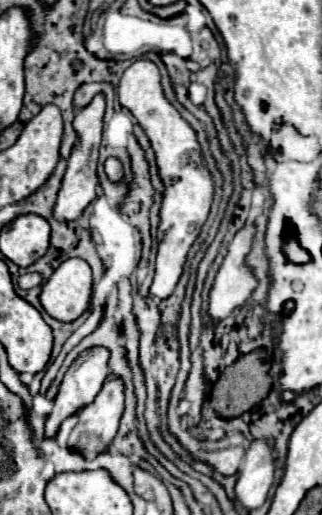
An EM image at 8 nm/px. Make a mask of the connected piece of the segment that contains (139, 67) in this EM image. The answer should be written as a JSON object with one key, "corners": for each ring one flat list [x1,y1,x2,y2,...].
{"corners":[[136,60,130,68,126,68,120,84,118,84,118,98,124,108,128,108,138,124,148,134,152,148,156,152,160,178,166,186,162,210,160,210,160,226,158,226,158,256,156,256,156,276,152,282,150,292,158,298,168,298,176,288,178,278,184,272,186,256,194,240,198,238,212,200,214,200,214,180,206,168,198,166,202,158,198,152,198,136,194,128,180,116,180,112,166,100,162,90,162,76,158,66,152,60]]}

